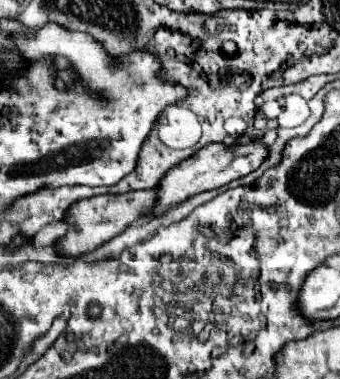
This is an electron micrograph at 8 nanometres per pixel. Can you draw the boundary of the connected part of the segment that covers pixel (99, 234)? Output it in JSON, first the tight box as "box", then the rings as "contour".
{"box":[57,187,157,257],"contour":[[[155,187],[143,189],[143,191],[131,191],[131,193],[123,193],[123,195],[99,195],[99,197],[79,201],[71,207],[71,211],[67,215],[69,231],[63,239],[57,241],[57,249],[65,257],[77,257],[77,255],[89,253],[89,251],[97,249],[99,245],[103,245],[105,241],[109,241],[111,237],[115,237],[117,233],[125,231],[133,221],[149,217],[155,203],[157,203]]]}

